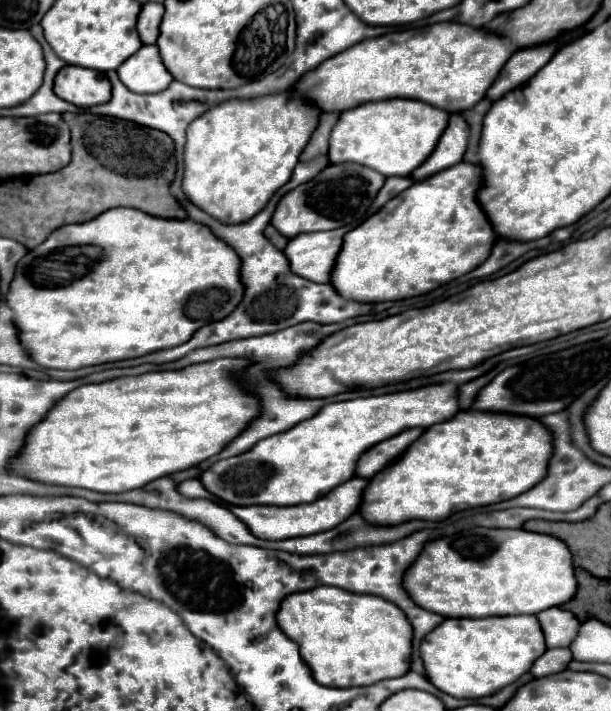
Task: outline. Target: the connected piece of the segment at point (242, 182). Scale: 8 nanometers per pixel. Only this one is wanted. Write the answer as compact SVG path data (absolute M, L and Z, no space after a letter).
M292 92L262 96L254 100L228 100L214 106L198 120L194 120L186 130L182 178L184 194L200 210L224 224L242 224L242 220L254 218L268 204L274 192L290 180L292 170L298 164L298 156L318 124L318 116L318 108L310 108L306 100L302 102L302 98Z

